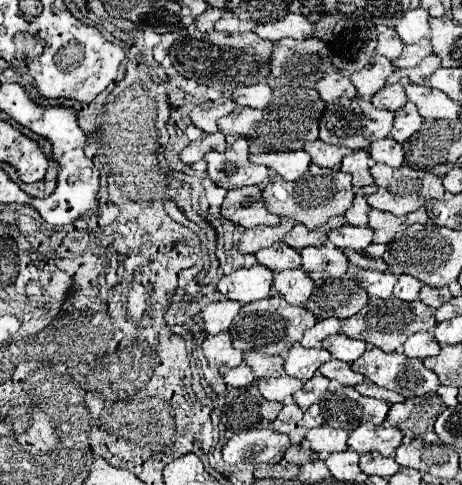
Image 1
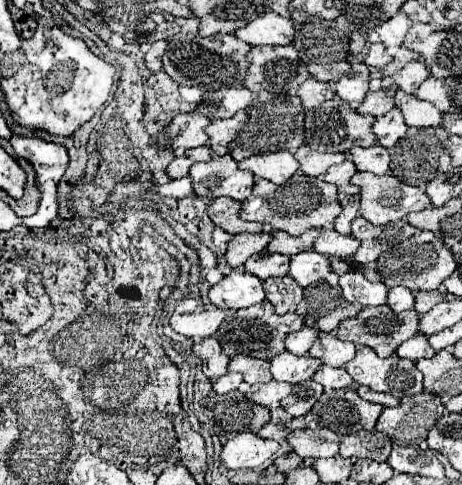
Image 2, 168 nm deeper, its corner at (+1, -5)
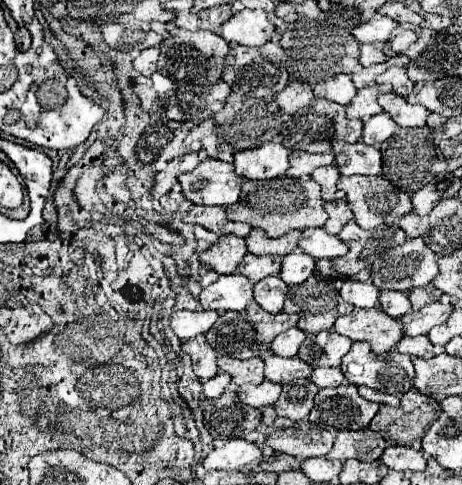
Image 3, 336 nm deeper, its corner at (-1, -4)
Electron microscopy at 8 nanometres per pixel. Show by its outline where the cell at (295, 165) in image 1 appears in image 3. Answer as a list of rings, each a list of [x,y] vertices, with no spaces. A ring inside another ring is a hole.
[[[267,142],[235,154],[235,172],[249,180],[271,180],[289,168],[289,150],[283,144]]]

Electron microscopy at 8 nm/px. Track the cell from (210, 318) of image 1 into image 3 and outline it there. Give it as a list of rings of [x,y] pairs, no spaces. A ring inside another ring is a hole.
[[[177,310],[171,314],[171,328],[181,340],[189,340],[197,334],[207,334],[217,318],[219,314],[215,310],[199,310],[199,312]]]

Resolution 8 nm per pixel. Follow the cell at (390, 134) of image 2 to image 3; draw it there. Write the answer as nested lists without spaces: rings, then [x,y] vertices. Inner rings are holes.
[[[381,112],[373,118],[369,118],[363,126],[363,142],[371,146],[379,146],[387,142],[391,136],[399,132],[399,124],[393,124],[393,118],[387,112]]]

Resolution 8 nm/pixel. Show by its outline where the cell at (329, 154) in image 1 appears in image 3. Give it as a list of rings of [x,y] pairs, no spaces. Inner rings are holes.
[[[293,152],[289,158],[289,170],[287,176],[291,178],[301,178],[301,176],[311,176],[315,168],[319,166],[329,166],[335,162],[335,156],[331,152],[325,154],[309,154],[309,152]]]

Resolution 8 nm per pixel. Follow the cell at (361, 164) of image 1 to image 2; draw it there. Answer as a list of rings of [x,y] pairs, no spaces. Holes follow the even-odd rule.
[[[343,161],[341,165],[333,165],[331,169],[327,169],[325,173],[325,181],[327,183],[333,183],[337,187],[337,193],[339,197],[345,197],[345,195],[357,195],[359,189],[355,189],[355,185],[349,183],[351,175],[355,175],[355,165],[351,165],[351,161]]]

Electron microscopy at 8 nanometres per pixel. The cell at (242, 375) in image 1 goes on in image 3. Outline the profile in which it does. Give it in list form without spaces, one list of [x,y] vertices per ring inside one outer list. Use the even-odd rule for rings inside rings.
[[[221,372],[221,374],[217,374],[215,378],[203,382],[203,394],[205,394],[207,398],[219,398],[229,384],[231,384],[231,376],[225,374],[225,372]]]

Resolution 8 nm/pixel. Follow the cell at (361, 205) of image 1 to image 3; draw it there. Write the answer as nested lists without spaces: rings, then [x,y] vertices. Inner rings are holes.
[[[345,200],[325,202],[325,210],[329,214],[329,220],[325,222],[325,230],[331,234],[339,234],[341,228],[353,218],[353,212],[349,212],[349,204],[345,204]]]

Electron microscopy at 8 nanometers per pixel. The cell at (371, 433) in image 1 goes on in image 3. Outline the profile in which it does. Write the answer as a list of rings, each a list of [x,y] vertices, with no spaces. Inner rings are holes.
[[[369,428],[353,432],[353,430],[341,430],[335,438],[333,450],[327,454],[331,460],[349,460],[357,458],[361,462],[377,462],[385,450],[385,440],[381,432],[373,432]]]

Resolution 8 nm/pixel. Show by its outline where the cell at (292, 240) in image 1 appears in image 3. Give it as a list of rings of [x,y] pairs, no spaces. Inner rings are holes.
[[[255,228],[245,238],[245,242],[247,242],[249,252],[253,252],[257,256],[281,256],[283,258],[297,248],[297,240],[301,240],[301,232],[303,230],[293,230],[281,238],[269,238],[269,236],[265,236],[265,232]]]

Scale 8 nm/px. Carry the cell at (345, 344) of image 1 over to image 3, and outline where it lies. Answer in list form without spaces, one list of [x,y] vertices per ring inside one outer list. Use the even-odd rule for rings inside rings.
[[[325,330],[319,334],[307,336],[301,344],[299,358],[311,366],[341,366],[341,358],[349,352],[351,340],[347,336],[335,334],[333,330]]]

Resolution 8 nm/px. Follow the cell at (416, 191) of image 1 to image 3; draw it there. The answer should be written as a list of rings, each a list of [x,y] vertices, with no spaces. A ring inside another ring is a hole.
[[[345,176],[339,180],[337,188],[347,192],[347,202],[353,210],[355,222],[365,230],[373,230],[383,224],[397,224],[401,220],[401,216],[411,212],[411,196],[407,192],[395,188],[383,176]]]

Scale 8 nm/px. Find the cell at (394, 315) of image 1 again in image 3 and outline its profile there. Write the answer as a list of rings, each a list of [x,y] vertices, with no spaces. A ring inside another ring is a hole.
[[[355,308],[351,314],[337,318],[333,328],[335,332],[351,340],[369,342],[375,354],[389,352],[403,338],[401,320],[387,316],[385,312],[381,312],[381,308]]]

